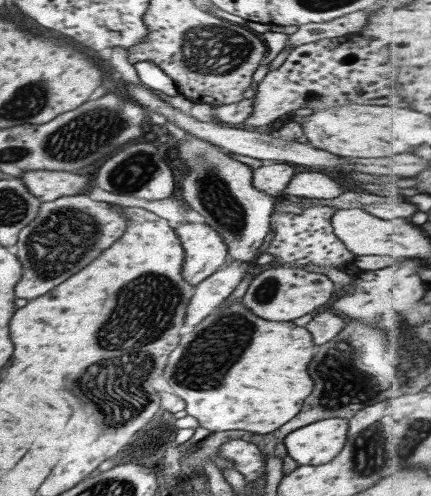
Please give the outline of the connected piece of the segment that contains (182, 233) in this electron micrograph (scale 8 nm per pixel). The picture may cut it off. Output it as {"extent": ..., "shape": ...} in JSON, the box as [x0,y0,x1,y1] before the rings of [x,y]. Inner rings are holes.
{"extent":[174,218,226,286],"shape":[[[181,218],[174,231],[184,251],[180,276],[188,286],[198,285],[223,266],[226,245],[210,225]]]}

